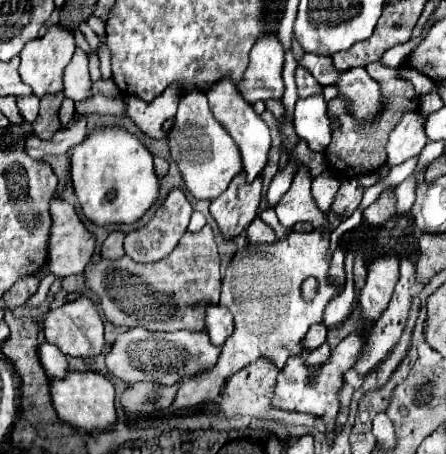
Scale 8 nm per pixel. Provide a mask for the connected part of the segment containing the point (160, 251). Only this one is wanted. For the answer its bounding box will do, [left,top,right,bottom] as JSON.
[125,188,193,262]

